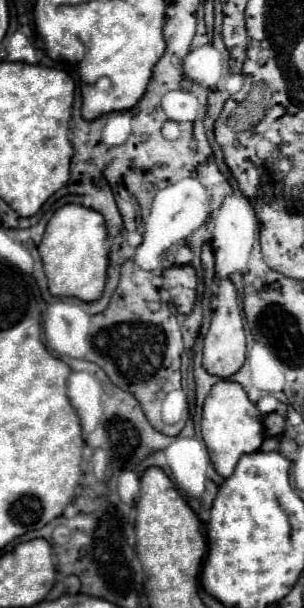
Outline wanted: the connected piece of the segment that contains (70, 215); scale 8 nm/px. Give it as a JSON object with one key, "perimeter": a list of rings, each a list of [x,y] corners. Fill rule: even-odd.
{"perimeter":[[[79,204],[59,208],[47,222],[43,242],[39,244],[39,254],[49,280],[49,292],[53,296],[73,296],[83,302],[101,298],[105,288],[109,248],[105,220],[99,212]]]}

